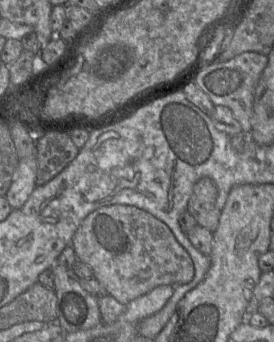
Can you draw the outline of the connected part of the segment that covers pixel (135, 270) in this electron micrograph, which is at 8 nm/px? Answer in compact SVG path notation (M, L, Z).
M113 204L89 213L72 238L77 260L89 265L107 293L121 304L140 297L160 285L189 283L194 264L169 227L135 206Z

